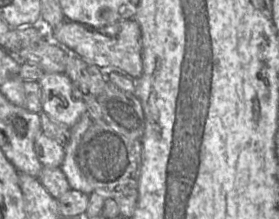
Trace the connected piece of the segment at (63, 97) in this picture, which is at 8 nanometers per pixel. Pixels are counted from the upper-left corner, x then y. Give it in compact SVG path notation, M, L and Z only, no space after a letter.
M47 73L38 79L42 112L52 121L72 127L86 112L82 99L73 97L73 83L65 73Z

